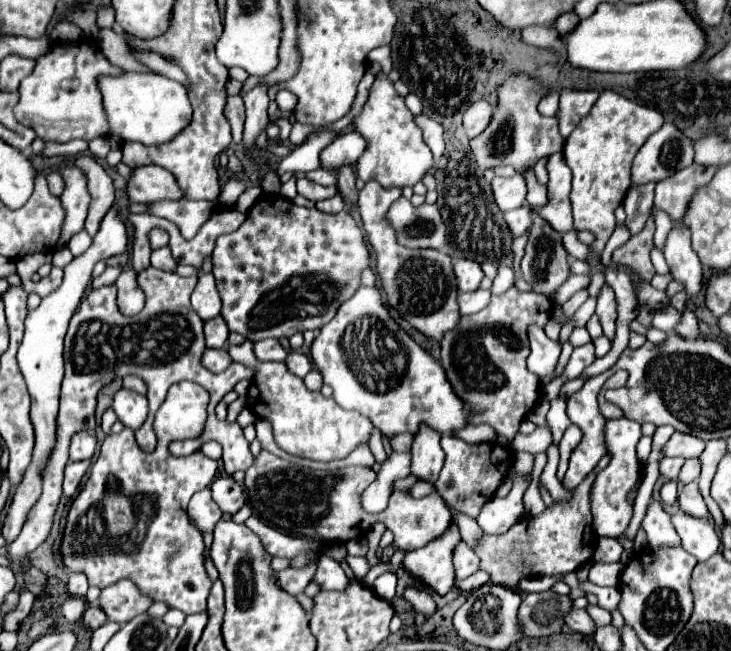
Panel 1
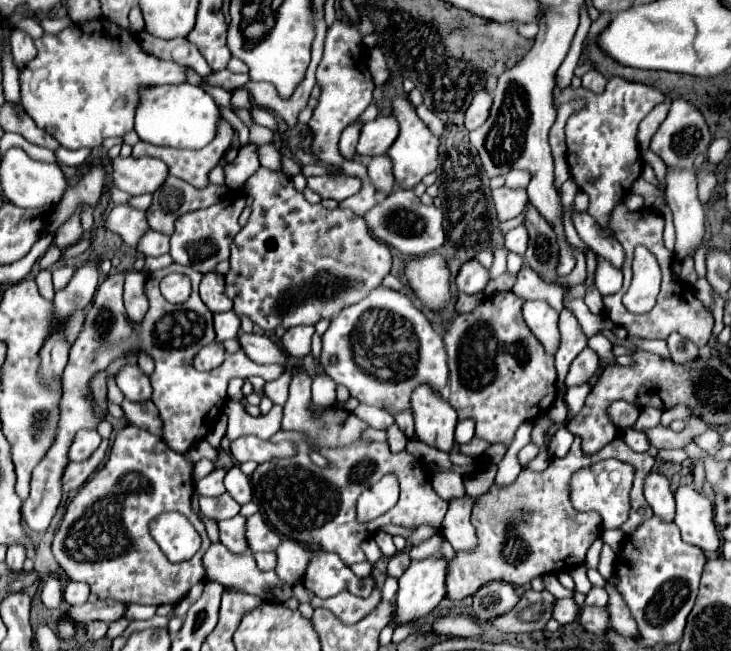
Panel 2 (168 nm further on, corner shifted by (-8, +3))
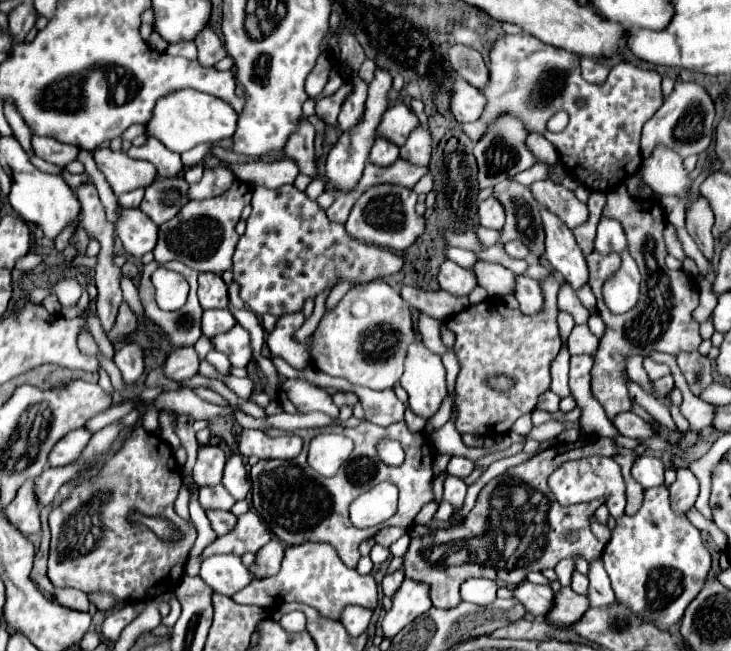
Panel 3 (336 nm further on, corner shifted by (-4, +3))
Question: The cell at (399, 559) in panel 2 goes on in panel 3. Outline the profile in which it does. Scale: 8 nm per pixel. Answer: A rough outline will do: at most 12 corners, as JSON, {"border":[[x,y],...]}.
{"border":[[404,570],[386,574],[382,590],[386,596],[398,590],[404,580]]}

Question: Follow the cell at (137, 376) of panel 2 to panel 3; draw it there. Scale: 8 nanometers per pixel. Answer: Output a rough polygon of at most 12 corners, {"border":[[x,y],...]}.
{"border":[[128,342],[114,354],[124,384],[134,384],[144,372],[142,348]]}

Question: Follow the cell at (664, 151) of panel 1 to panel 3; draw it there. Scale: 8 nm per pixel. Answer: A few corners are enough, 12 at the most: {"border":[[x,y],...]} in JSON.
{"border":[[676,82],[644,124],[640,154],[668,146],[682,158],[712,142],[714,104]]}

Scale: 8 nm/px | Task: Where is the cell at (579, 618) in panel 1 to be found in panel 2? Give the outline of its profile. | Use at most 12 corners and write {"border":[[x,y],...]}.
{"border":[[572,598],[554,602],[552,618],[558,624],[576,620],[578,606]]}

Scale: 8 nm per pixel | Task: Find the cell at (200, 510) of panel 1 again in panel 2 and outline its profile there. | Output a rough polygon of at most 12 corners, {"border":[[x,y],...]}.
{"border":[[214,468],[196,486],[200,496],[224,494],[226,468]]}

